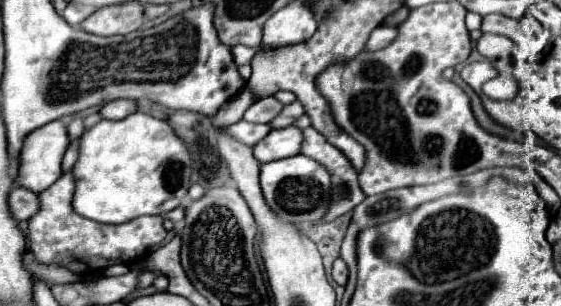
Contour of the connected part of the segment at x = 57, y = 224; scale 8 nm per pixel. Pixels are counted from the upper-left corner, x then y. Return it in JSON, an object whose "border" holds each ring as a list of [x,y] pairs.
{"border":[[[67,173],[49,189],[39,193],[39,211],[29,219],[29,251],[41,263],[57,263],[75,273],[85,273],[95,267],[109,267],[113,263],[135,263],[143,259],[155,245],[159,245],[167,231],[163,217],[139,217],[123,225],[103,225],[77,215],[71,207],[73,175]]]}

